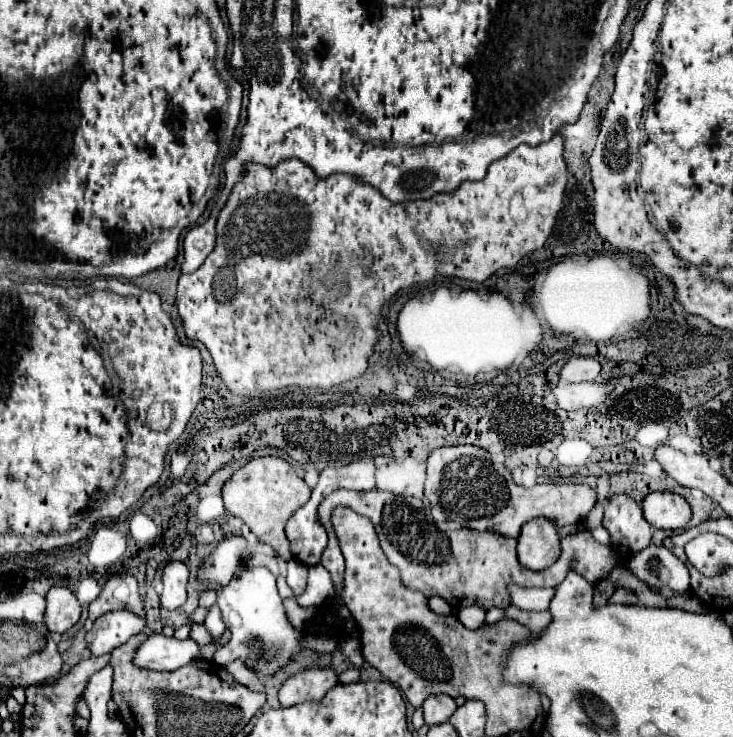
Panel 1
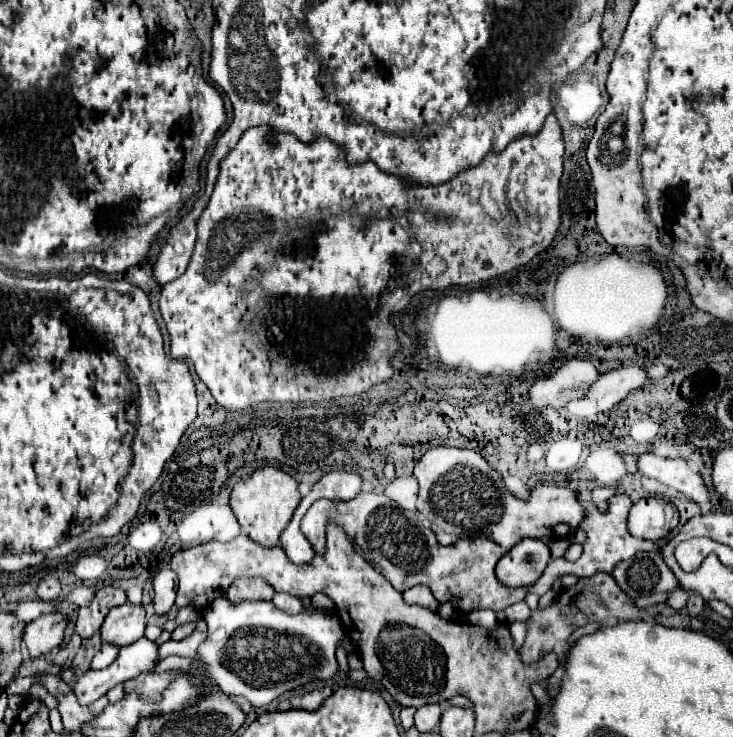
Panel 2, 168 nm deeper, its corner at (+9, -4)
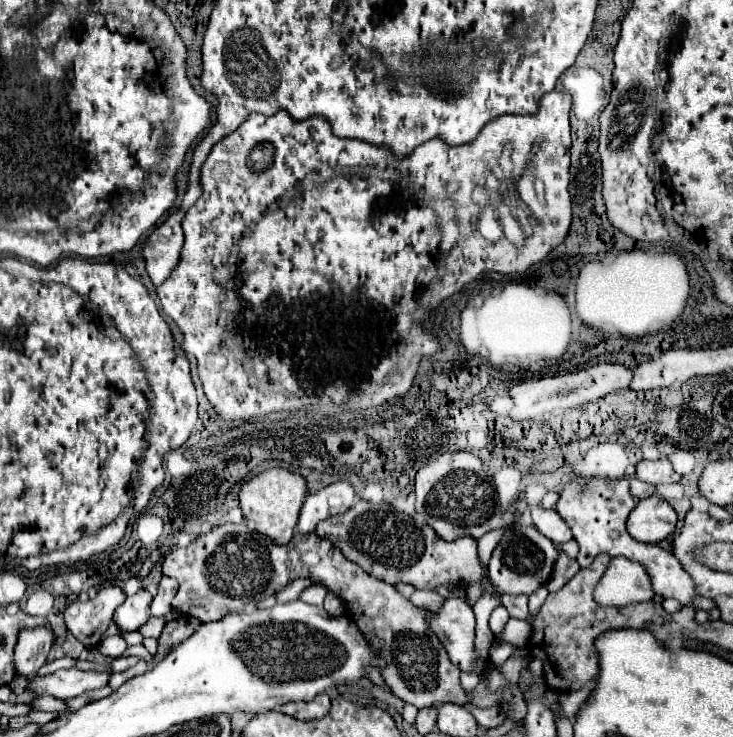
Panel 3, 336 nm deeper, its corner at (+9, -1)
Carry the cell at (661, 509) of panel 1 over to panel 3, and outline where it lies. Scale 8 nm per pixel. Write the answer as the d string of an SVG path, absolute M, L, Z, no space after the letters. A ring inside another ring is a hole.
M647 497L631 511L627 519L627 531L641 543L659 543L673 533L675 523L675 509L667 501L659 497Z

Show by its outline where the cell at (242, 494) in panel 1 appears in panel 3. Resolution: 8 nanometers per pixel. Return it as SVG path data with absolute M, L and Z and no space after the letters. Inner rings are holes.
M281 467L265 469L257 477L243 483L239 493L239 505L243 509L243 517L249 523L249 527L257 529L257 533L265 533L267 537L273 537L273 543L289 543L297 525L299 509L305 501L305 493L307 493L307 485L301 475Z

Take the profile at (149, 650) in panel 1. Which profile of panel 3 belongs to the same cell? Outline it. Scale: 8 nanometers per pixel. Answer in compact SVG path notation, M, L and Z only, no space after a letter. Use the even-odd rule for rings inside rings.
M61 669L53 675L31 679L29 689L33 689L37 693L37 697L47 693L47 695L53 695L59 699L69 699L69 697L77 697L85 691L95 691L95 689L105 687L109 683L109 677L111 677L111 673L105 673L105 671Z

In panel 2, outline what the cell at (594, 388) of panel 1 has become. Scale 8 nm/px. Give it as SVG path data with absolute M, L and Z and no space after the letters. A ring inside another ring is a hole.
M641 366L617 368L617 370L611 370L611 372L603 374L597 380L597 386L593 386L593 390L589 390L587 398L595 400L601 412L607 412L615 404L619 404L629 392L633 392L637 388L643 388L649 382L651 382L651 376Z

